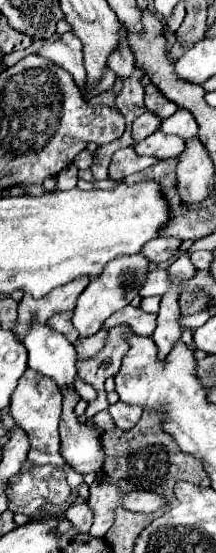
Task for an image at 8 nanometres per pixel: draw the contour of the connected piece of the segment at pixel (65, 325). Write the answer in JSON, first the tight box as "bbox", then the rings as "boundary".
{"bbox":[47,311,77,343],"boundary":[[[65,311],[65,313],[57,313],[55,317],[51,317],[51,321],[47,321],[47,325],[59,333],[63,333],[71,343],[77,341],[77,329],[71,325],[71,311]]]}

